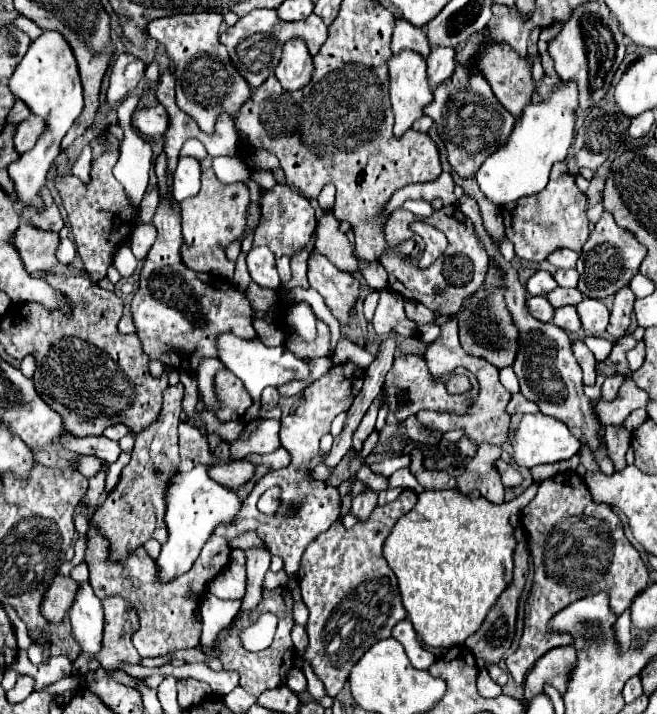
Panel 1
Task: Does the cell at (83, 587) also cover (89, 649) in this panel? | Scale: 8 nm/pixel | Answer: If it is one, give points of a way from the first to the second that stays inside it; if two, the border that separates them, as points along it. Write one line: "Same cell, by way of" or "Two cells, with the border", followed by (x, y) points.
Same cell, by way of (94, 623)

